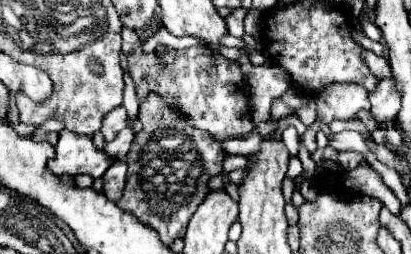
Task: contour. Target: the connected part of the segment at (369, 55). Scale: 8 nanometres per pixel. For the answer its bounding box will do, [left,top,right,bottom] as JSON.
[363,50,391,78]

